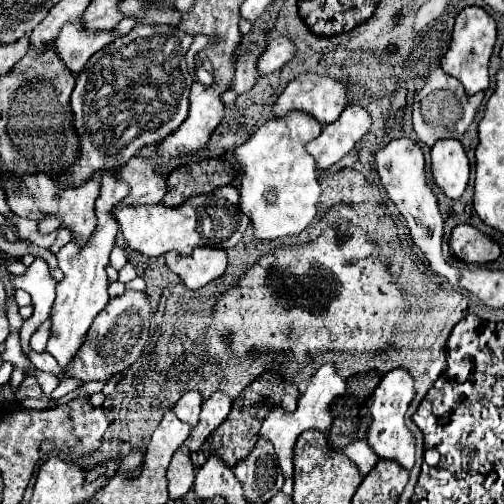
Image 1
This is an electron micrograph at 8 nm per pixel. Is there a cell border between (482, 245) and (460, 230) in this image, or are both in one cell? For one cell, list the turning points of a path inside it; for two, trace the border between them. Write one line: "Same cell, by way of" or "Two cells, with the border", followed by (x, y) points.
Same cell, by way of (474, 236)

